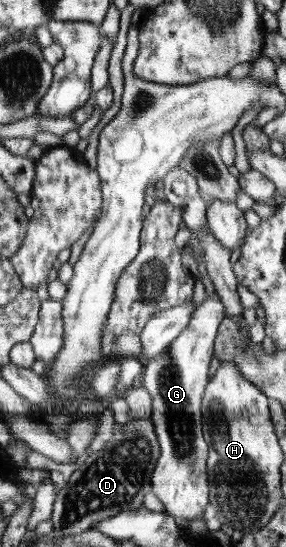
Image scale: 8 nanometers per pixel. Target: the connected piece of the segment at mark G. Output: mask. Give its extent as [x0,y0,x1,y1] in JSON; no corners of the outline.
[143,293,226,522]

